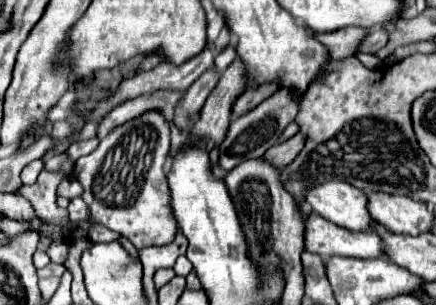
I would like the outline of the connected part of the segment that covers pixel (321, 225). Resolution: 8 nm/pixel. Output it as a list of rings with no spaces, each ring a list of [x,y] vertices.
[[[314,212],[306,218],[304,246],[308,252],[322,258],[330,258],[334,254],[350,258],[382,256],[382,240],[374,232],[352,232],[324,220]]]

